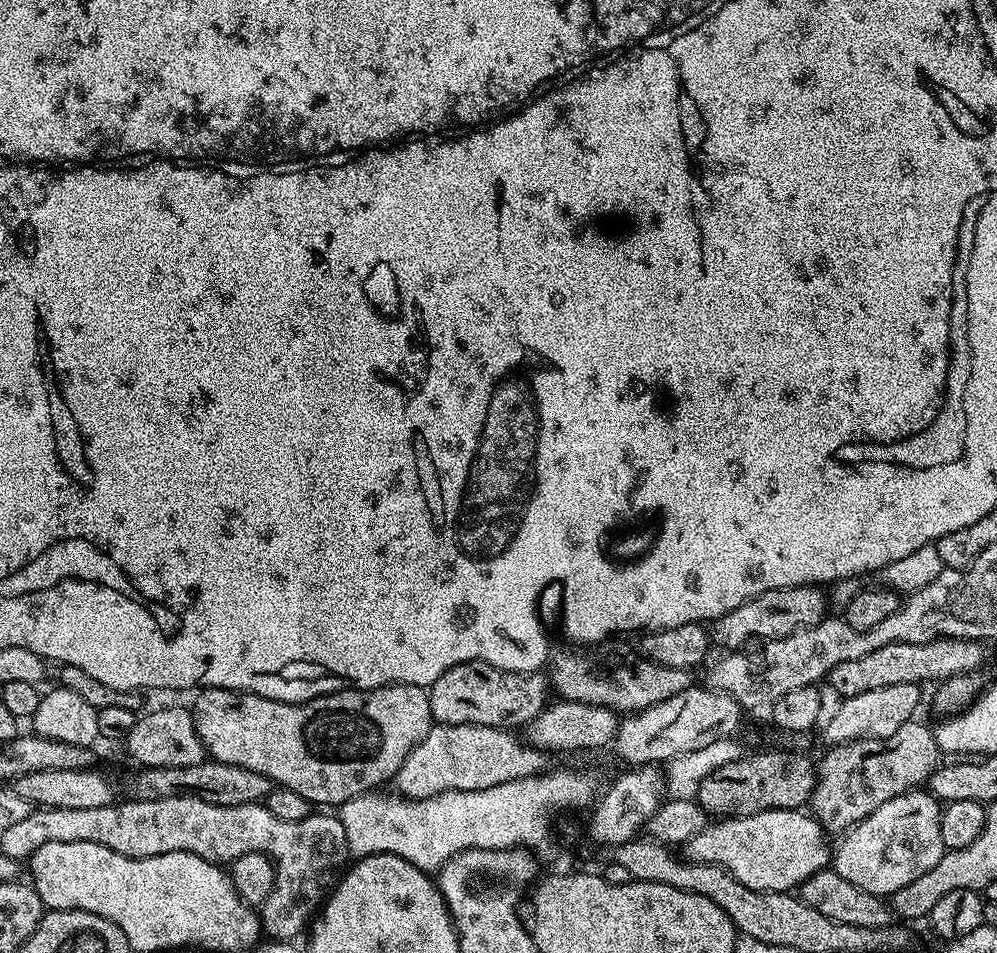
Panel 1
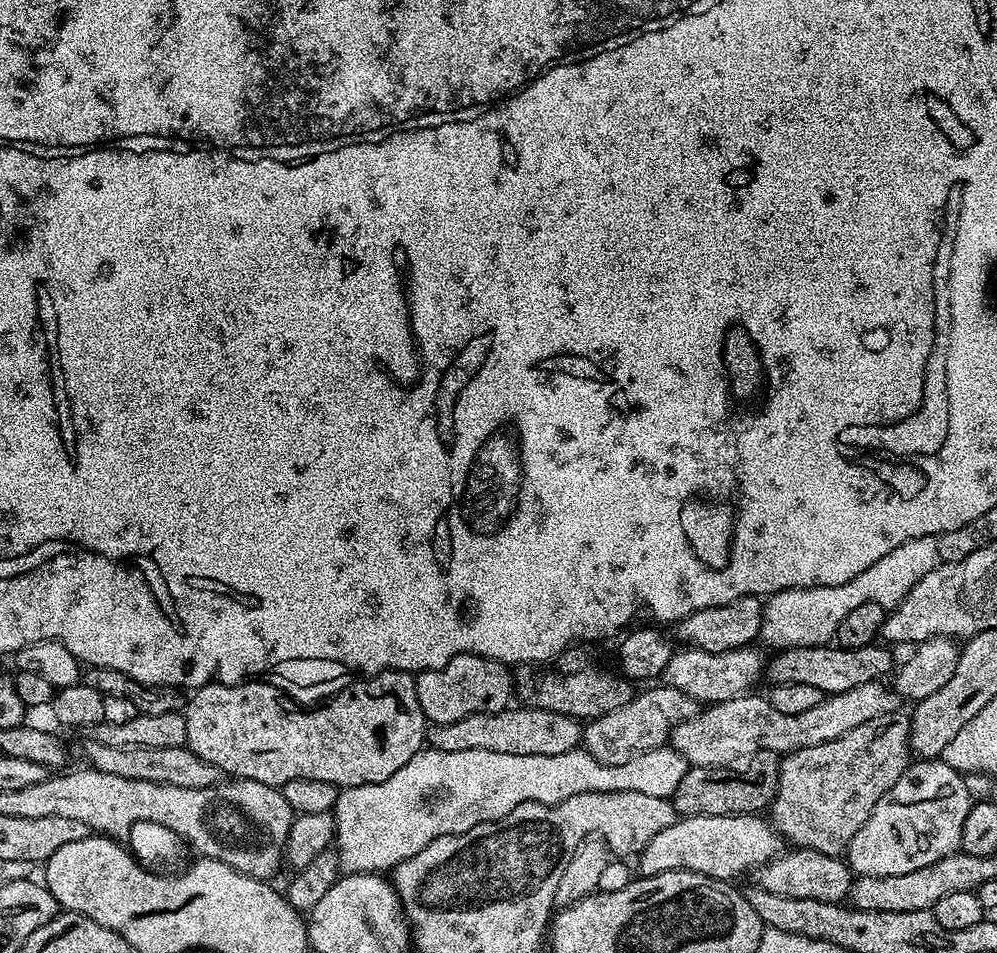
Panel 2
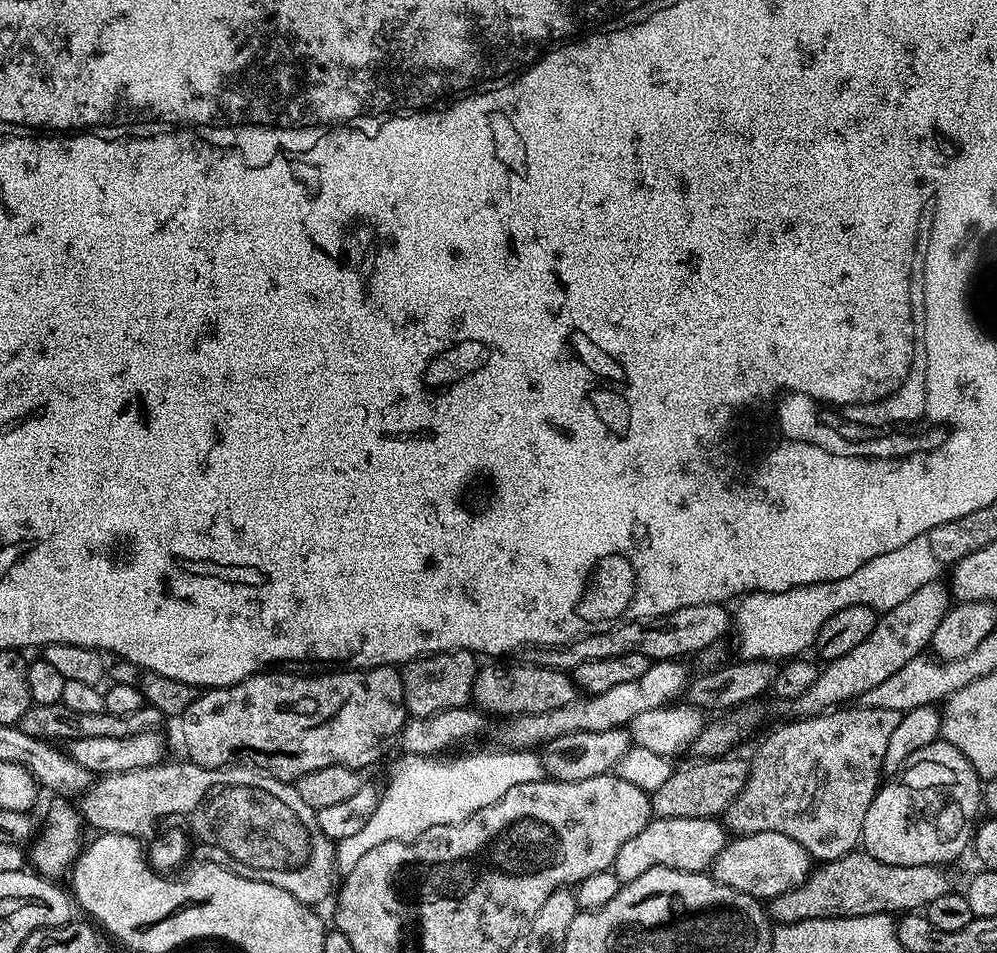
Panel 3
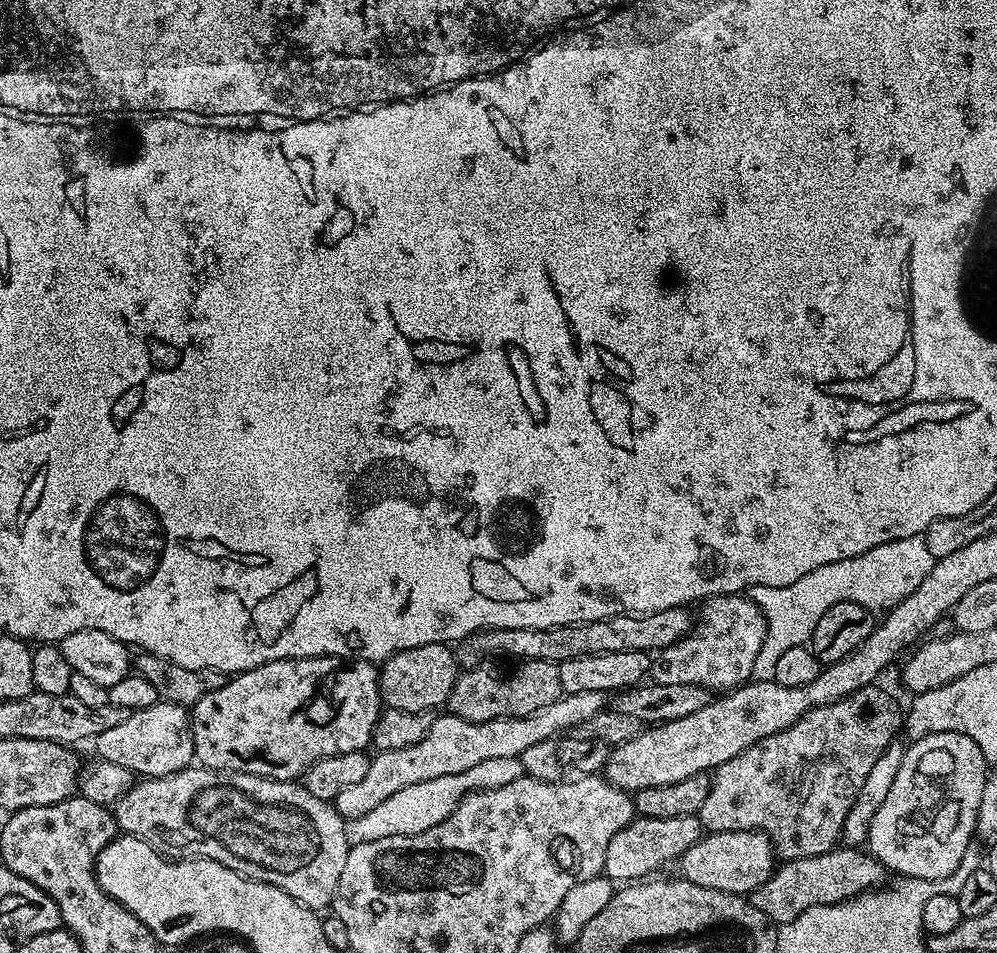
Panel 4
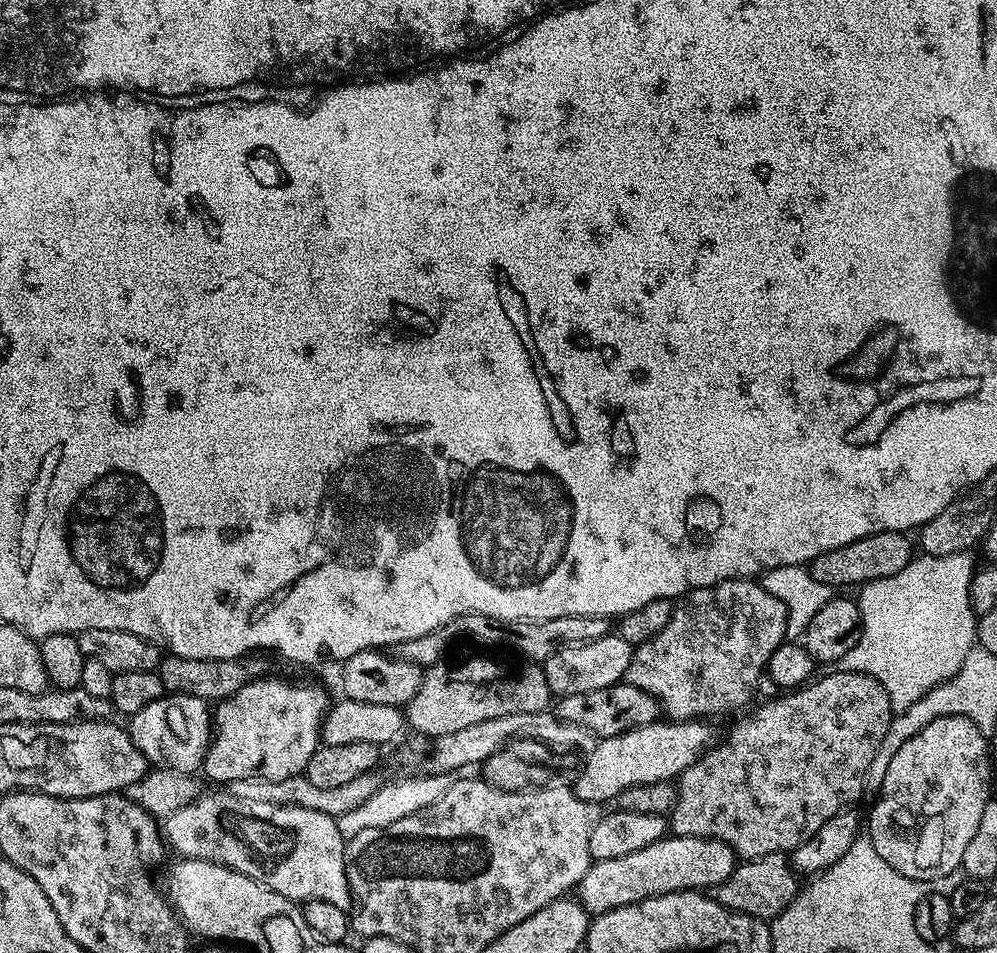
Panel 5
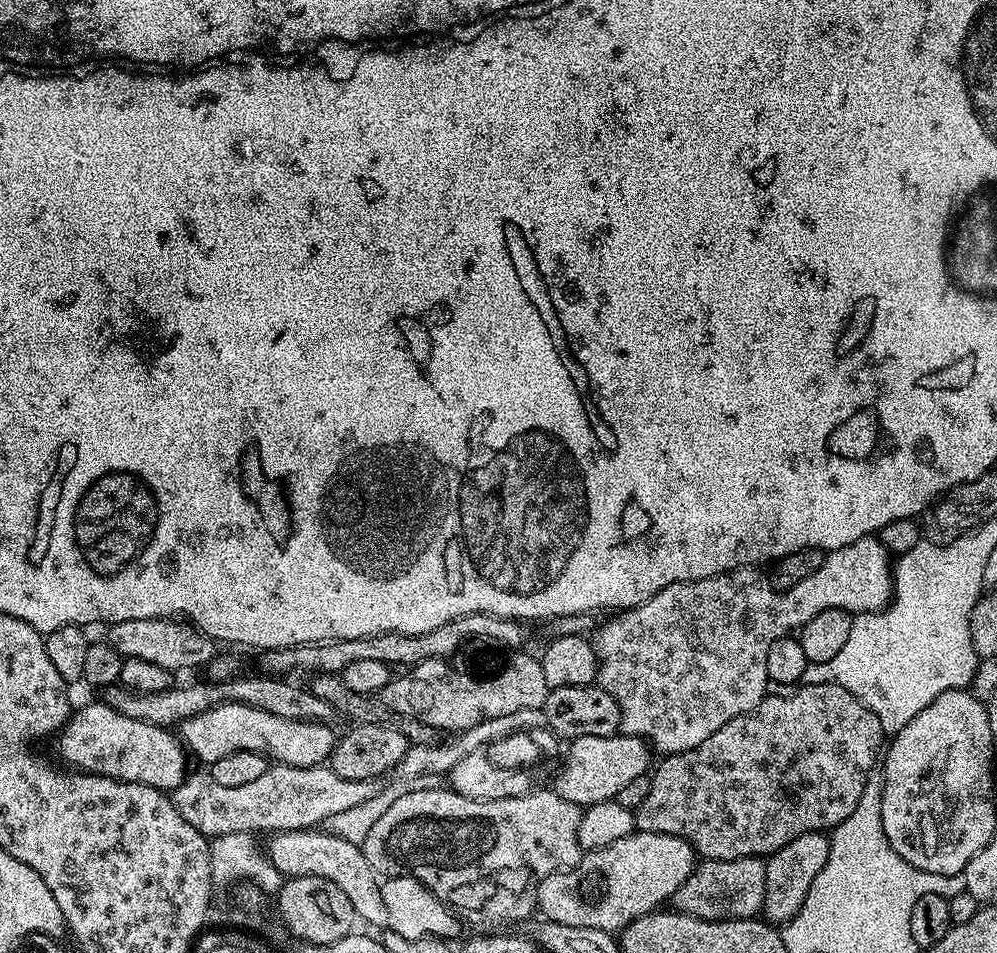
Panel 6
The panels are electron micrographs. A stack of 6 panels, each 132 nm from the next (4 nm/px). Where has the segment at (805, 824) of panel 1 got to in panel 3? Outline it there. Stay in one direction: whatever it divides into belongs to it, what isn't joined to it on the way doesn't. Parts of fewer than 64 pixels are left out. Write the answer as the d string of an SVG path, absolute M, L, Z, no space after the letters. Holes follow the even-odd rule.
M653 818L641 833L630 838L630 842L626 842L622 850L618 850L618 858L614 858L611 871L615 872L621 885L634 882L634 878L642 878L646 870L655 868L707 873L725 848L724 832L726 833L725 825L716 818L710 820L706 818Z

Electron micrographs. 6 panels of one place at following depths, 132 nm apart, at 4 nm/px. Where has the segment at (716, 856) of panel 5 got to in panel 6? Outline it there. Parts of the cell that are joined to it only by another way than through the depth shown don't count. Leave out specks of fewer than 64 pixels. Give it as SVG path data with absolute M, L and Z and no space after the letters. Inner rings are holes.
M633 830L626 838L618 838L618 842L610 842L610 846L602 850L584 852L574 867L547 876L536 889L538 912L543 919L553 920L562 926L594 927L595 930L616 934L647 912L655 912L667 905L678 886L690 878L697 863L698 857L690 842L670 834Z

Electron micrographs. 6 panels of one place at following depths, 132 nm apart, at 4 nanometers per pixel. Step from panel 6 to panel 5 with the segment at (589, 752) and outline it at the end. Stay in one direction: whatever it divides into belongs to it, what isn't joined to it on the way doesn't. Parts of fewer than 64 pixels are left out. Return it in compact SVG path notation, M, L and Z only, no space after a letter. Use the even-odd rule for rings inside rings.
M673 720L647 724L638 730L617 736L605 736L593 752L587 753L584 769L574 790L584 800L603 805L604 800L623 797L630 786L646 782L675 781L693 762L699 760L714 743L711 723L704 720Z

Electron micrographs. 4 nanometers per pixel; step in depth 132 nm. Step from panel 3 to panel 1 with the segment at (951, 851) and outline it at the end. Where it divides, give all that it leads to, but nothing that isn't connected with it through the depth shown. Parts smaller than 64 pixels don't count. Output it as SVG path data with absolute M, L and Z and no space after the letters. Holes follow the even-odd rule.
M927 790L904 792L901 796L890 798L890 802L882 802L882 806L874 810L874 814L870 814L851 829L841 839L845 840L840 845L835 845L831 867L842 874L842 878L854 882L854 886L862 886L862 890L881 898L891 897L893 892L902 890L902 886L910 886L914 878L922 878L922 874L930 871L944 856L946 849L942 842L941 811L941 801Z

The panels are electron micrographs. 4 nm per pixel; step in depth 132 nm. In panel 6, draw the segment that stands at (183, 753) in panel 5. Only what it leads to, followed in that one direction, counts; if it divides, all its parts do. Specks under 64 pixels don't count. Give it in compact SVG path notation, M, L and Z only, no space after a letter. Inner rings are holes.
M233 700L229 704L202 710L202 714L194 714L194 718L186 718L178 725L181 744L204 766L211 766L239 752L258 752L282 764L315 768L329 759L337 743L337 733L332 733L332 730L329 725L316 720L278 718L278 714L266 714L266 710L254 710Z

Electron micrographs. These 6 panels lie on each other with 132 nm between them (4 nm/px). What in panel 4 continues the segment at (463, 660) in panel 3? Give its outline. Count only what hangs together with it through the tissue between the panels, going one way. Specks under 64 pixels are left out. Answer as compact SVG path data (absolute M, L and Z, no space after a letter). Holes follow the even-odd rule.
M427 644L417 648L402 648L389 656L378 668L381 701L394 710L407 712L443 709L462 671L461 665L456 665L456 656L452 650L446 644Z

